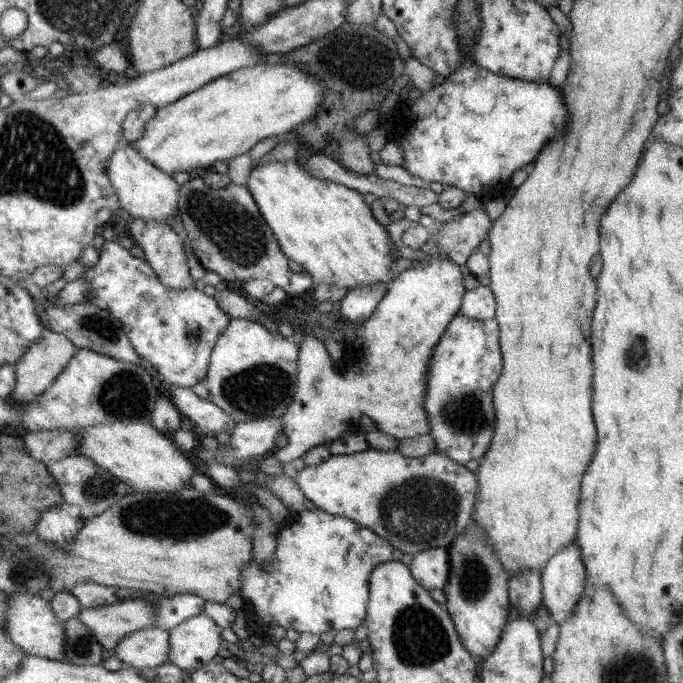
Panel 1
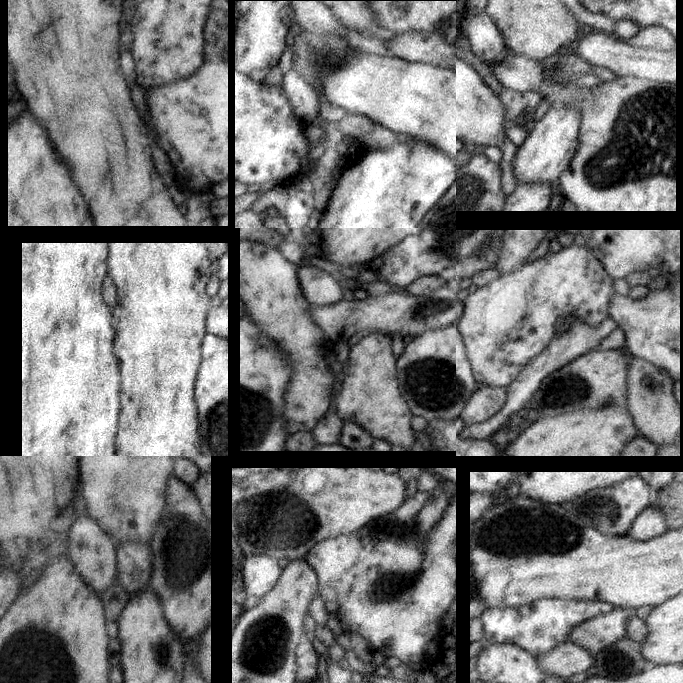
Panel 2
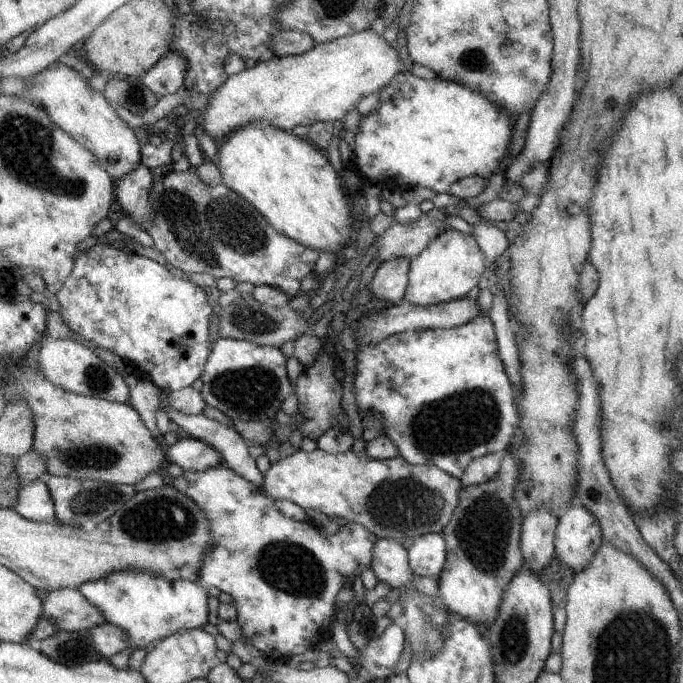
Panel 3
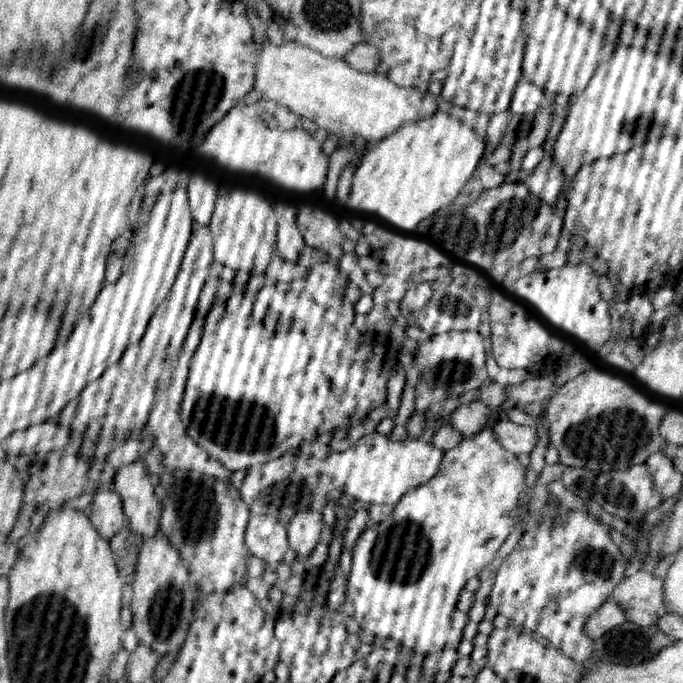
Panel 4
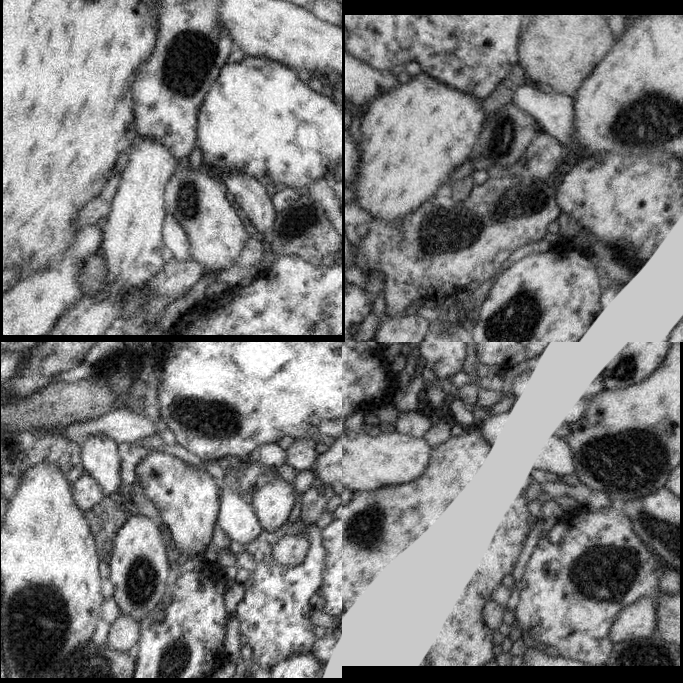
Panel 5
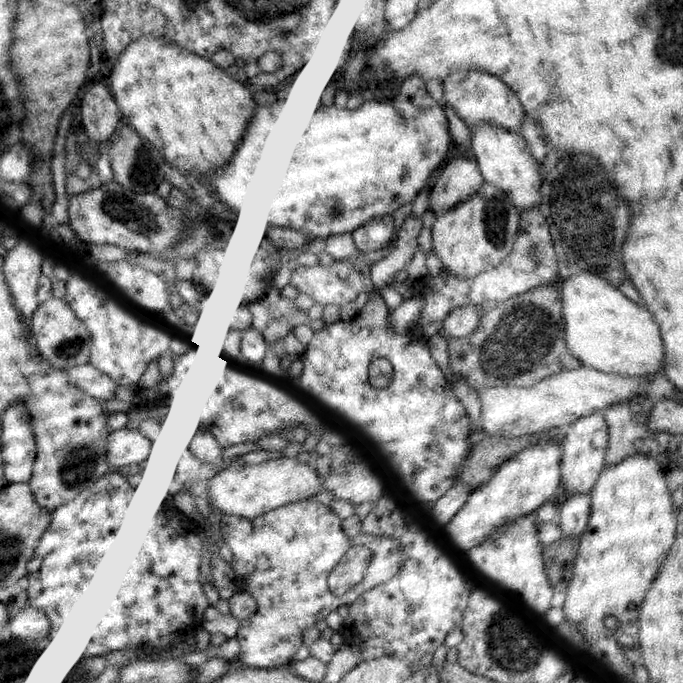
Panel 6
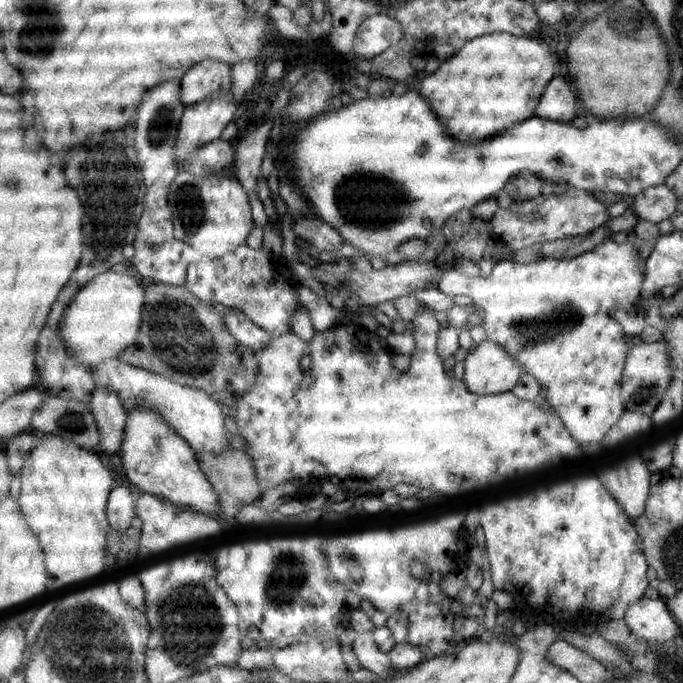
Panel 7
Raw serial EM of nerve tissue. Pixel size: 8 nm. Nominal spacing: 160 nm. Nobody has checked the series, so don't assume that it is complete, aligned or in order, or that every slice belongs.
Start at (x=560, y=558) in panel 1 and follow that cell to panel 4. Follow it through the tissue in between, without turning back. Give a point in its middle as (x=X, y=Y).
(x=107, y=510)

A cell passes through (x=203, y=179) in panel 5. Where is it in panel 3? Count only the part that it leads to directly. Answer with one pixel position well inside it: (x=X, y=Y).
(x=451, y=266)

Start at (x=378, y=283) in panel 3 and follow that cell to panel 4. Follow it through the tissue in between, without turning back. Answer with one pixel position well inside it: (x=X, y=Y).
(x=292, y=244)

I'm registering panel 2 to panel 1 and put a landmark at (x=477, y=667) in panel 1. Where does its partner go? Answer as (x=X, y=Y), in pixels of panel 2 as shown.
(x=188, y=667)

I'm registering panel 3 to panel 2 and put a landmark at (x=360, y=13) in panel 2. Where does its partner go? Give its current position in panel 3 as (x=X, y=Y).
(x=329, y=12)

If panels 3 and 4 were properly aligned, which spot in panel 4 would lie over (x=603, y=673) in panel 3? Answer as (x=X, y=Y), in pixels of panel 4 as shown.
(x=82, y=667)

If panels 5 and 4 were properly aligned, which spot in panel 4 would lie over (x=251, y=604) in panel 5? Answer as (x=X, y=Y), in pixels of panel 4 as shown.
(x=289, y=618)

